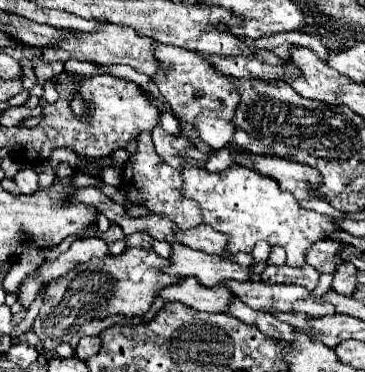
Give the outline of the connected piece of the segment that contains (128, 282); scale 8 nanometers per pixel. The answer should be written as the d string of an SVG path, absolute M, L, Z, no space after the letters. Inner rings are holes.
M132 247L120 255L108 255L104 259L90 259L88 263L80 263L68 275L48 283L32 331L40 337L44 347L54 349L62 341L70 341L70 337L76 335L84 321L104 319L108 315L142 315L150 309L156 293L162 287L178 281L178 277L162 273L164 265L166 263L160 255L142 247Z

